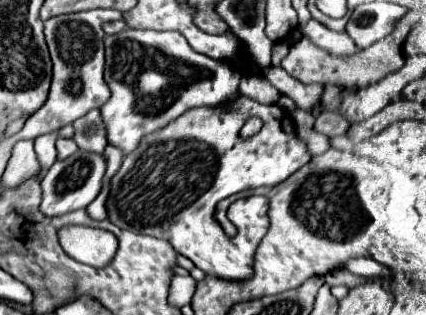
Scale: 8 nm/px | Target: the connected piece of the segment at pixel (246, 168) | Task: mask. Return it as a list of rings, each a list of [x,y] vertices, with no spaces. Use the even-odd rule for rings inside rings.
[[[239,94],[225,106],[191,108],[179,118],[171,120],[167,126],[159,128],[157,132],[143,136],[139,146],[123,158],[121,168],[111,178],[111,192],[107,200],[109,220],[123,230],[169,240],[179,254],[191,258],[193,264],[201,268],[207,276],[217,276],[225,280],[245,280],[253,274],[253,254],[269,228],[269,220],[265,218],[265,214],[261,214],[261,218],[257,220],[231,218],[231,222],[237,222],[237,236],[229,238],[215,220],[217,202],[249,188],[279,184],[293,172],[297,172],[303,164],[307,164],[311,158],[313,156],[309,154],[305,142],[299,140],[295,134],[291,112],[281,106],[259,104]],[[253,116],[263,120],[263,128],[257,136],[241,140],[239,130],[245,120]]]

